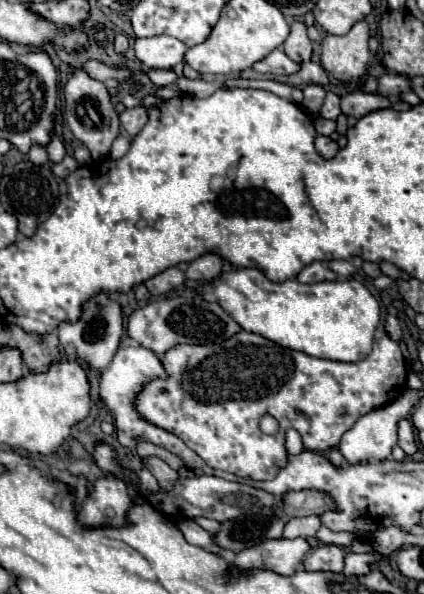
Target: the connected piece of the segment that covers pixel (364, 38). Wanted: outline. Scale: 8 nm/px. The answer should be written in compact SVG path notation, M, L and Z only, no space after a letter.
M356 22L344 36L328 34L322 42L322 66L340 82L360 82L370 62L368 24Z

